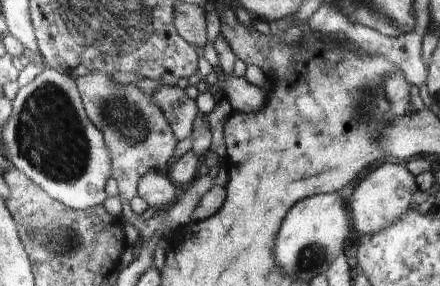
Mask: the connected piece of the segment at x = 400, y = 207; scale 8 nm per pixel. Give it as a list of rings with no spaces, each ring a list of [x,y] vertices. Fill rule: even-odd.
[[[385,160],[380,166],[373,167],[364,178],[360,179],[347,193],[348,206],[352,208],[352,222],[360,234],[378,234],[380,230],[390,229],[396,222],[408,214],[412,194],[416,192],[412,172],[406,172],[404,163]]]

